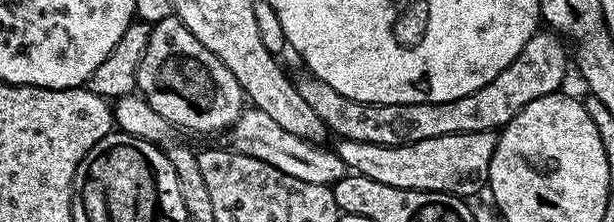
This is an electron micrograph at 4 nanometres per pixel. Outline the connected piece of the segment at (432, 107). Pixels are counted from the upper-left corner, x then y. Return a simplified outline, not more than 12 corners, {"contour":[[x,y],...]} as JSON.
{"contour":[[539,30],[492,82],[452,102],[365,104],[307,79],[335,137],[404,146],[506,127],[566,80]]}

